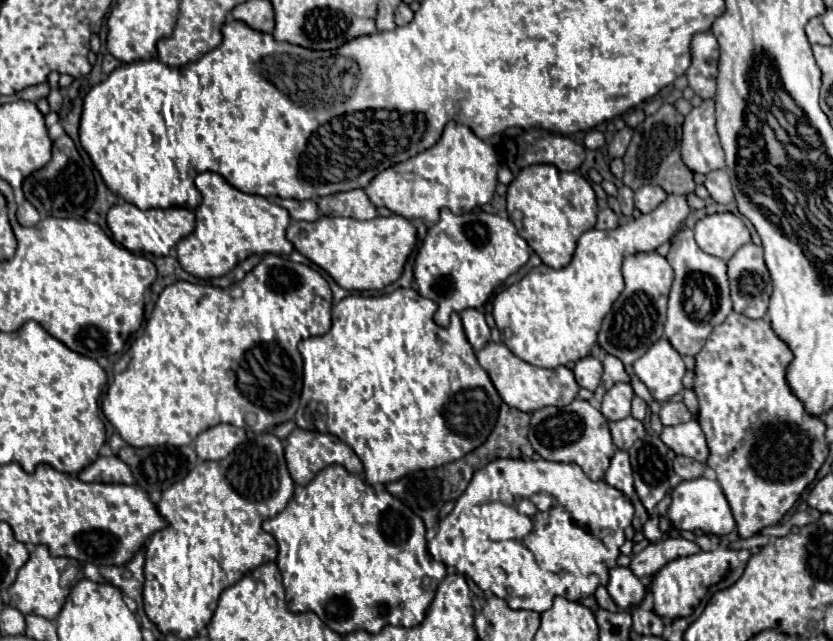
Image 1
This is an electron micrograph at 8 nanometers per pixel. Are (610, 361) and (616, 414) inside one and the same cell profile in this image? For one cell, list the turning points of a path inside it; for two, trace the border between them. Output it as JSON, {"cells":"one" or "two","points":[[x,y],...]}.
{"cells":"two","points":[[599,403],[602,401],[604,394],[608,390],[610,390],[610,388],[614,387],[614,384],[631,383]]}

